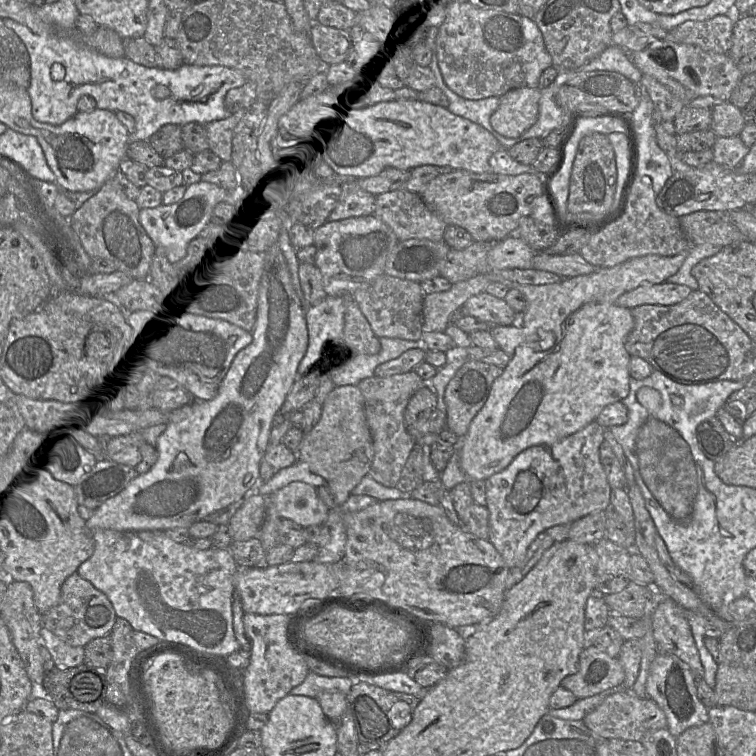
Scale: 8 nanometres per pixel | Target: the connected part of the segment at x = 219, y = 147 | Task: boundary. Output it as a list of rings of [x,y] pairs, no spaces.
[[[241,109],[228,118],[212,121],[205,125],[209,150],[216,154],[223,162],[231,161],[234,130],[245,111],[246,109]]]

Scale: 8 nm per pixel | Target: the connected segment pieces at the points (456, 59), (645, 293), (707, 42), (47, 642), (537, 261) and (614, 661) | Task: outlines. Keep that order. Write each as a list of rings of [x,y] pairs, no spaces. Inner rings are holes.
[[[469,3],[449,5],[444,24],[436,41],[438,66],[446,85],[457,95],[469,100],[501,97],[510,90],[539,87],[543,71],[553,66],[543,36],[534,20],[501,10],[486,10]]]
[[[666,281],[660,284],[641,285],[622,294],[616,304],[628,309],[641,305],[670,306],[683,301],[691,292],[686,285]]]
[[[717,15],[705,21],[686,21],[668,31],[668,39],[691,44],[717,54],[727,54],[732,45],[733,15]]]
[[[45,627],[40,630],[41,645],[49,651],[58,669],[68,669],[84,664],[84,648],[70,646]]]
[[[537,252],[532,259],[532,268],[555,273],[561,278],[586,275],[598,269],[588,263],[580,253],[553,255],[546,252]]]
[[[595,645],[585,646],[579,655],[579,670],[565,677],[560,686],[571,691],[577,699],[587,698],[611,688],[620,688],[625,680],[625,671],[618,658],[610,657]]]

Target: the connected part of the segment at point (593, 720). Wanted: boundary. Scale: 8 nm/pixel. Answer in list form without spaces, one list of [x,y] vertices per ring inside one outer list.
[[[626,689],[617,690],[609,695],[597,708],[584,719],[588,729],[605,739],[641,741],[650,730],[667,728],[664,711],[650,698],[639,698]]]

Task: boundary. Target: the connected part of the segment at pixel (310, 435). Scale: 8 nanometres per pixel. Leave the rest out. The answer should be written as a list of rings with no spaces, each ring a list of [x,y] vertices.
[[[338,386],[327,395],[318,423],[303,435],[297,460],[304,462],[312,473],[326,480],[336,506],[341,506],[348,499],[351,491],[368,474],[373,461],[372,436],[364,413],[364,397],[358,386]]]

